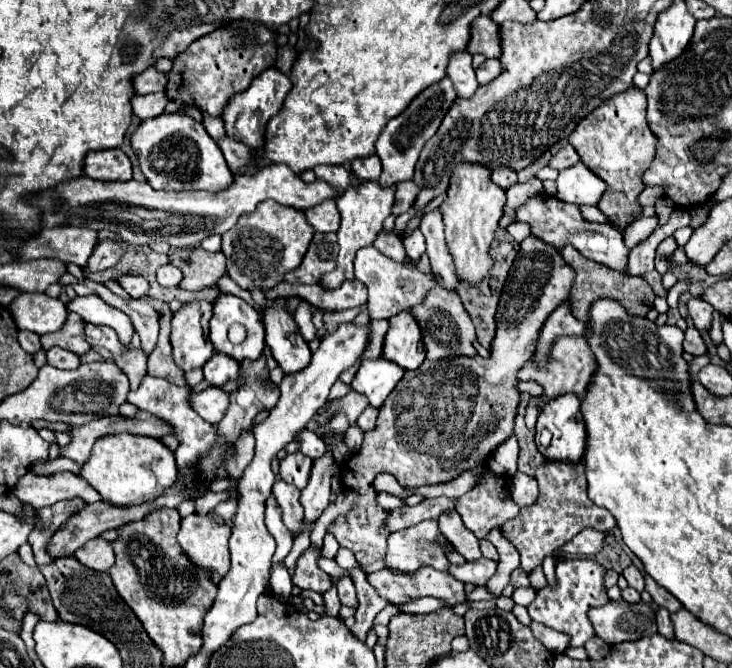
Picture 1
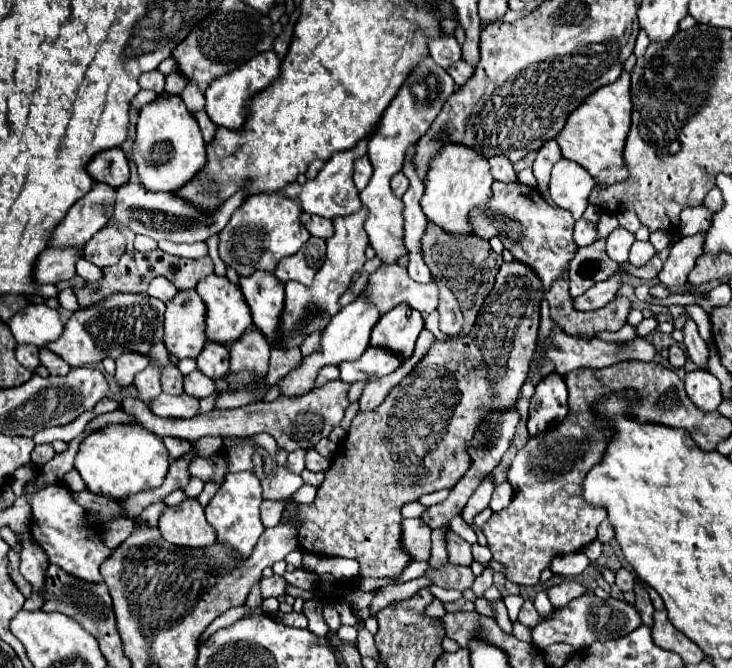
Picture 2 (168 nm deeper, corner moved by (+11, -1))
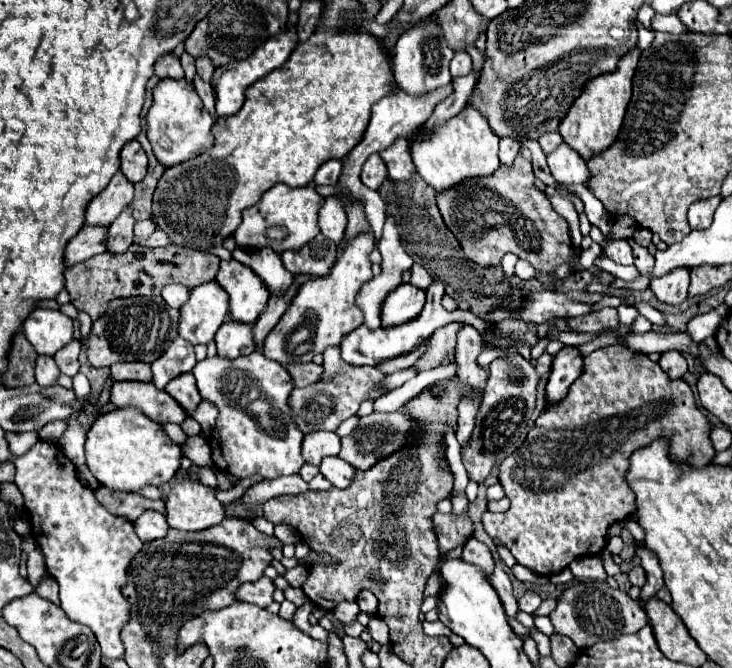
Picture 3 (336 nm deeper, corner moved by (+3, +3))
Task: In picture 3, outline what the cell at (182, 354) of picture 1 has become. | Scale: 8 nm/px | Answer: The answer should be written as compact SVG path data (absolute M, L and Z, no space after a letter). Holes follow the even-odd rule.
M206 282L190 290L188 302L180 308L178 336L190 344L208 344L228 314L228 294L220 284Z

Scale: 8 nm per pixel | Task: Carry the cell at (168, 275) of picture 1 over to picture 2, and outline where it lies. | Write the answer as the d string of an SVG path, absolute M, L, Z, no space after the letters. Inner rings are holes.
M162 276L156 278L156 280L152 280L152 284L150 284L150 288L148 288L148 294L150 294L152 298L162 300L162 302L170 302L170 300L176 296L176 292L178 292L178 290L174 288L174 284L168 282L168 280L164 280Z

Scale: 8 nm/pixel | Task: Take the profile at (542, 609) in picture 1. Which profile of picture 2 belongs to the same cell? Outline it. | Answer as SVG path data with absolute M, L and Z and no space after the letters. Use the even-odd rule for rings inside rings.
M526 600L526 602L524 602L524 606L522 606L520 614L518 614L518 620L524 622L528 628L534 628L536 624L542 622L542 618L538 618L538 612L536 612L532 600Z

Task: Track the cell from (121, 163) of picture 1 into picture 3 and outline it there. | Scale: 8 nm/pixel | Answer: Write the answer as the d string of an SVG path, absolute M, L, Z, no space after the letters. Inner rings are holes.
M130 140L122 152L120 152L120 172L130 180L130 182L140 182L146 176L148 168L148 158L138 140Z

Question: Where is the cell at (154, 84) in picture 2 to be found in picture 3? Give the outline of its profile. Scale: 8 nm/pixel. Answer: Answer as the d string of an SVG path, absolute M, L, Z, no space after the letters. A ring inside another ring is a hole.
M166 54L164 58L160 58L154 66L154 74L162 80L162 78L172 78L172 80L180 80L184 78L180 60L174 54Z

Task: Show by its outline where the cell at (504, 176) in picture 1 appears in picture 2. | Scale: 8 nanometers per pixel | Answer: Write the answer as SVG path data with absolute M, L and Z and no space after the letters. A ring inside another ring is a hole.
M498 154L498 156L492 156L490 158L490 166L492 166L492 176L494 180L500 180L500 182L512 182L516 178L516 172L512 168L512 162Z

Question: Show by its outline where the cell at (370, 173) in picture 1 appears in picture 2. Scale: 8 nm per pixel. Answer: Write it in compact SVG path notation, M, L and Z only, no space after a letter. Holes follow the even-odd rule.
M362 156L354 164L354 184L356 184L356 188L364 190L370 178L372 178L372 164L370 164L368 156Z

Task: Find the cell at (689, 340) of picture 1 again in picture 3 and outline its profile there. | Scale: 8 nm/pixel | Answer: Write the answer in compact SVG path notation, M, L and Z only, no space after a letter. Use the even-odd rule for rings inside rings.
M678 350L664 352L658 364L662 366L662 370L664 370L670 378L682 378L682 376L688 372L688 364L686 364L684 356L682 356Z

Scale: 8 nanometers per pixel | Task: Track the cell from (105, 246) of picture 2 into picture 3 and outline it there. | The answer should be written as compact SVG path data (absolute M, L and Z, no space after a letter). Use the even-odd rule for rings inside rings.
M130 206L108 226L106 252L126 252L134 244L134 218Z

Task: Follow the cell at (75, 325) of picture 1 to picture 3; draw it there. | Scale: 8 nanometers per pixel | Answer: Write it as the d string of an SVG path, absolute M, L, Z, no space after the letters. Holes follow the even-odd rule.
M130 296L112 300L104 316L92 322L86 342L86 356L92 366L112 366L114 362L154 362L178 336L178 310L168 308L162 296Z

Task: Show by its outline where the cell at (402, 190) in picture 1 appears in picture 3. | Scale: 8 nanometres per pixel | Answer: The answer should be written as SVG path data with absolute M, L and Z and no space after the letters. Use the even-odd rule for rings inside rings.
M398 138L396 144L392 144L390 148L380 152L382 160L388 166L388 176L392 176L394 180L410 180L410 176L414 176L414 164L410 158L410 150L408 150L408 142L406 138Z

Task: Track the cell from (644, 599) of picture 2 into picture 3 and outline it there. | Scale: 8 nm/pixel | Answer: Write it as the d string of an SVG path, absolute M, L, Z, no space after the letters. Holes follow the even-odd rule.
M640 548L638 556L640 556L642 568L646 572L646 584L642 586L642 592L640 592L640 604L646 604L648 598L656 596L656 592L664 586L664 580L662 580L662 568L660 568L656 556L652 556L652 552L648 552L648 548Z

